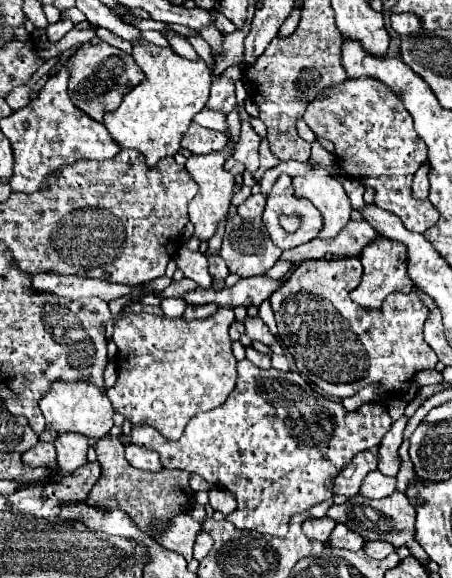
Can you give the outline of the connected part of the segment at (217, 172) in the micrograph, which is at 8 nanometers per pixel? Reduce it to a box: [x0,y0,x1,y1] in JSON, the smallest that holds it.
[186,144,234,242]

